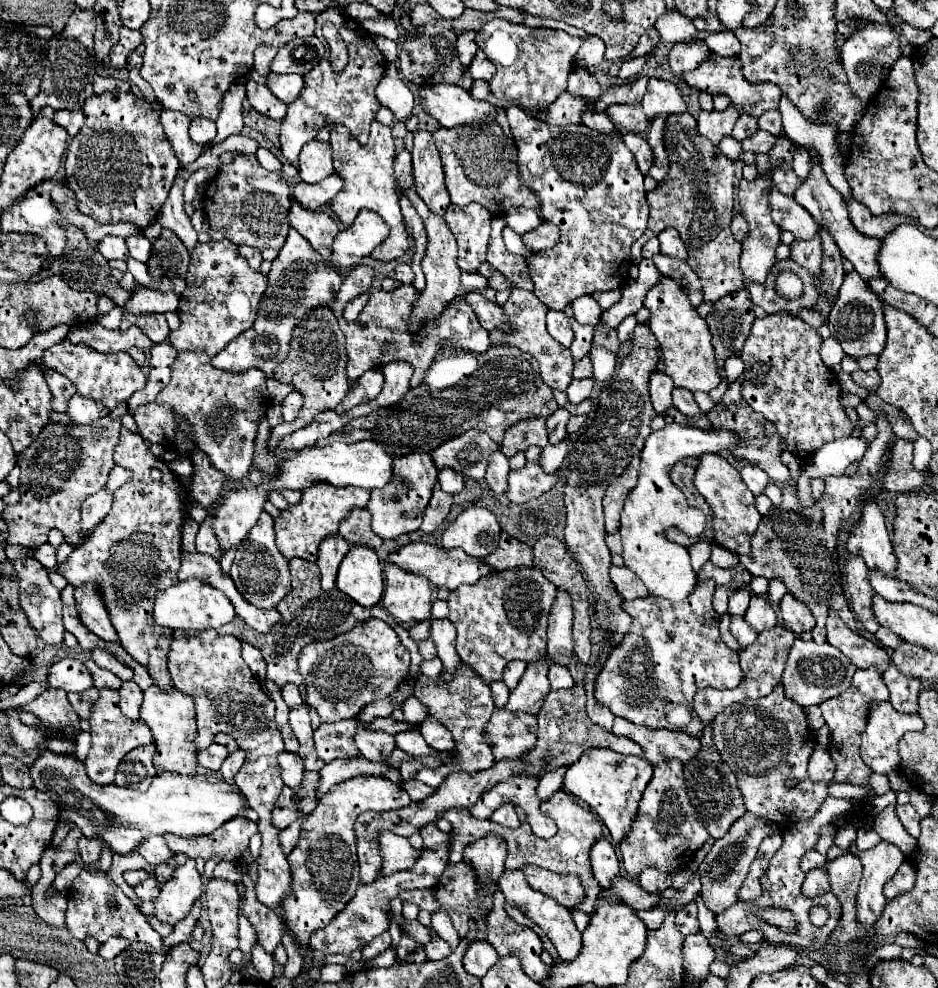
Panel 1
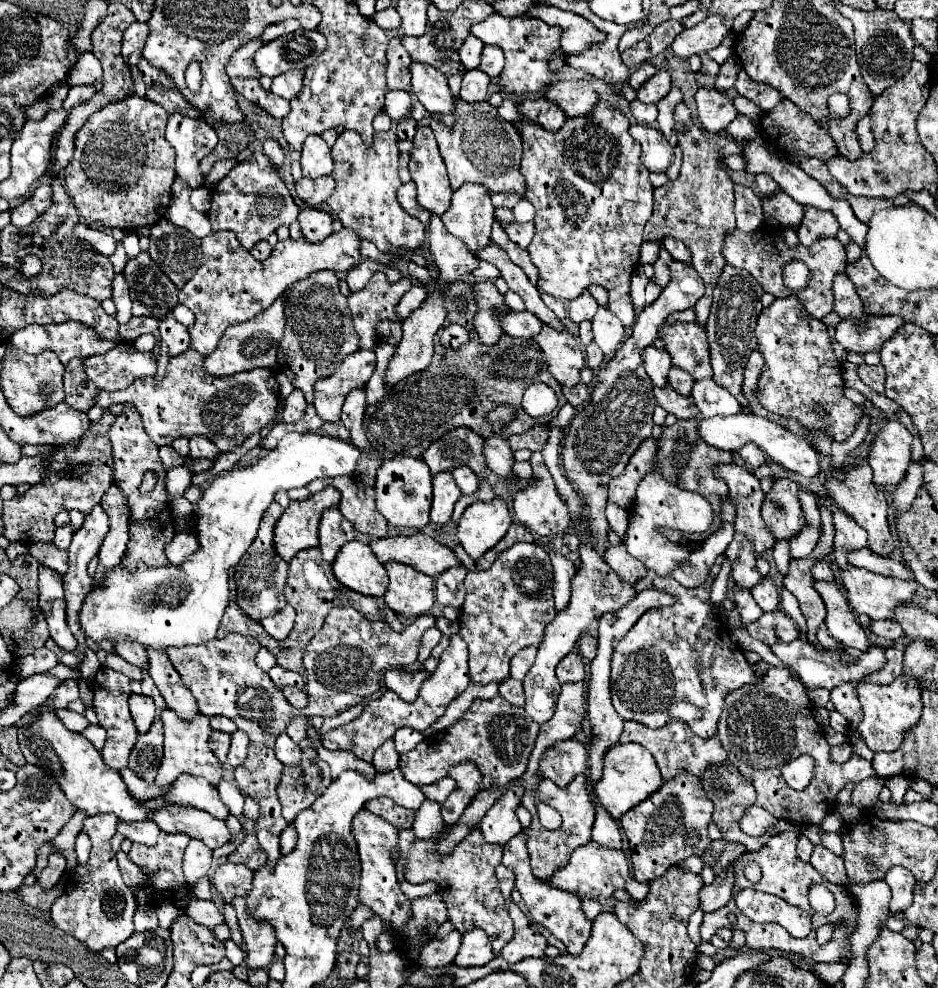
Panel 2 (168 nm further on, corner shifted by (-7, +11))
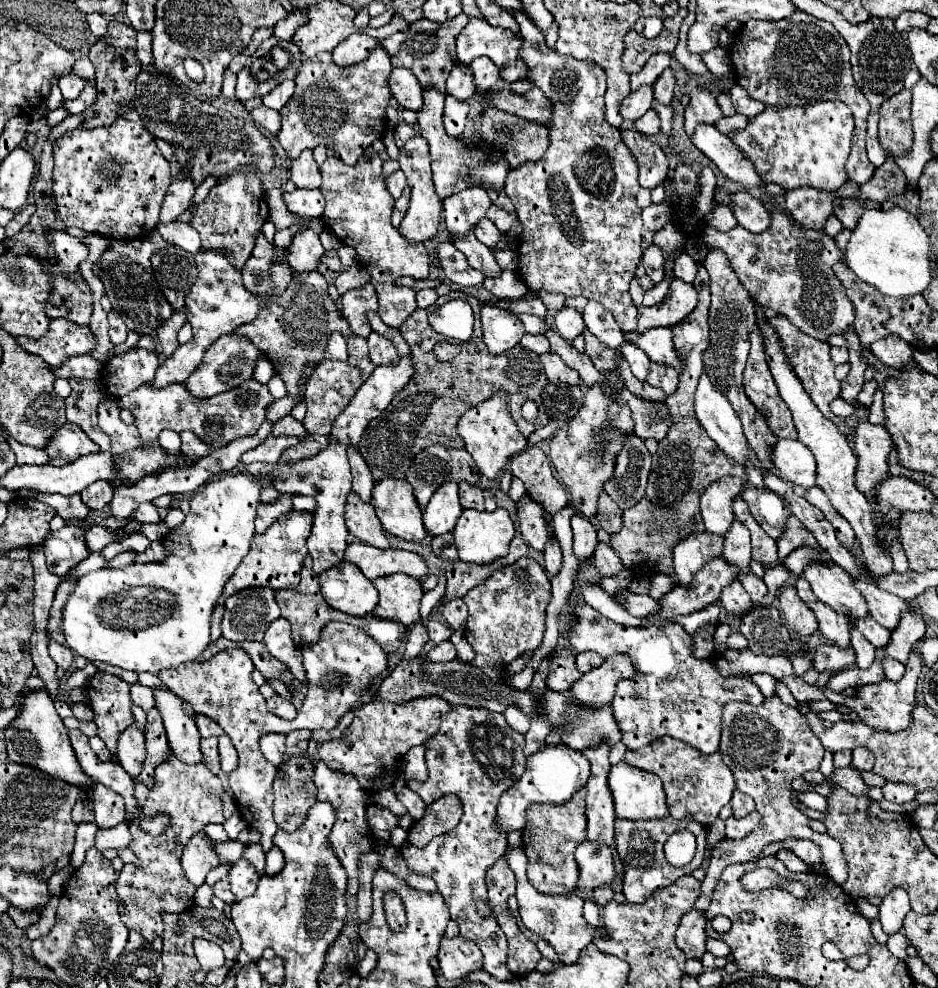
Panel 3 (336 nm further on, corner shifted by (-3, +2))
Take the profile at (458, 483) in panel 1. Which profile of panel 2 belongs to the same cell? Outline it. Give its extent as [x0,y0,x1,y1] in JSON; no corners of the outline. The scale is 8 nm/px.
[451,467,477,495]

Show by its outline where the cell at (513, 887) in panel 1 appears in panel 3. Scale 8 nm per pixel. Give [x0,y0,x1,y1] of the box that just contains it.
[505,848,595,964]

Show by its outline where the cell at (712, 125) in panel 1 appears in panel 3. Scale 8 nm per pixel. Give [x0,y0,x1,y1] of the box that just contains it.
[685,86,723,136]

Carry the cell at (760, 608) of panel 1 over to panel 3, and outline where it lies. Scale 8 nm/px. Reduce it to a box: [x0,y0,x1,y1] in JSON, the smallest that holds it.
[737,572,767,602]

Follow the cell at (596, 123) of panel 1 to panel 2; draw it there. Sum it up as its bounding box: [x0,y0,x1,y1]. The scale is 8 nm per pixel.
[547,79,599,117]

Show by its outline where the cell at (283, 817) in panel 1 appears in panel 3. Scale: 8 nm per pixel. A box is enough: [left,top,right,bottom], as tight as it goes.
[273,756,317,832]

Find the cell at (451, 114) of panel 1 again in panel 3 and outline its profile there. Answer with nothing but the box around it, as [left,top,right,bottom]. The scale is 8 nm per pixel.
[387,68,423,110]

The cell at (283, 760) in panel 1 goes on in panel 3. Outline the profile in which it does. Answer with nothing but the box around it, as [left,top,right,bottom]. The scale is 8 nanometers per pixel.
[259,734,285,766]

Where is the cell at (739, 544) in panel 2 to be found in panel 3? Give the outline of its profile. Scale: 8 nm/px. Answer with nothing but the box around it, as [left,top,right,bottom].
[723,520,751,570]

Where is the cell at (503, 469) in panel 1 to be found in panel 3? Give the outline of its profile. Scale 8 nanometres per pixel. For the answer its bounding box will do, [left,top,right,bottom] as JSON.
[457,392,527,478]

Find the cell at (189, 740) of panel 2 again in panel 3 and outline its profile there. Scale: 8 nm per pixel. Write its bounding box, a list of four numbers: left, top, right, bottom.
[117,756,225,942]

